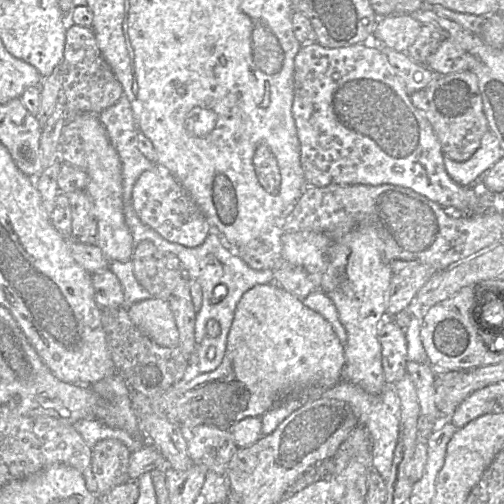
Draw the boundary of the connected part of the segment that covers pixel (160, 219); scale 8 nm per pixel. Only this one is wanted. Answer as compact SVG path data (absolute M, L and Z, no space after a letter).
M158 163L138 177L133 186L132 201L140 220L170 242L196 247L212 231L212 226L189 193L166 167Z

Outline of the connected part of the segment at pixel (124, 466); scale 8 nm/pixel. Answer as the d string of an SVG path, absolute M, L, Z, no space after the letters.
M104 439L92 448L91 468L97 482L96 496L105 496L113 487L129 481L131 451L117 439Z

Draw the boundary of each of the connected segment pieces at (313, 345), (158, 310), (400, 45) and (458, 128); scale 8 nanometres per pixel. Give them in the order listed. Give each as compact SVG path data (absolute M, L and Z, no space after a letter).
M275 283L260 284L250 288L237 304L234 319L227 337L227 347L220 366L212 372L199 373L190 380L182 379L162 394L164 413L166 418L179 426L193 427L210 425L222 430L230 431L239 421L247 417L261 417L278 403L286 400L290 395L307 386L321 386L331 388L344 380L345 347L340 342L332 325L319 313L308 308L303 300L284 290Z
M152 297L134 303L128 309L133 324L155 344L175 348L179 332L168 301Z
M408 14L379 17L373 30L376 45L406 52L415 42L422 24Z
M471 71L437 76L427 87L409 94L414 106L430 122L441 144L443 155L457 162L468 160L489 130L477 76Z

